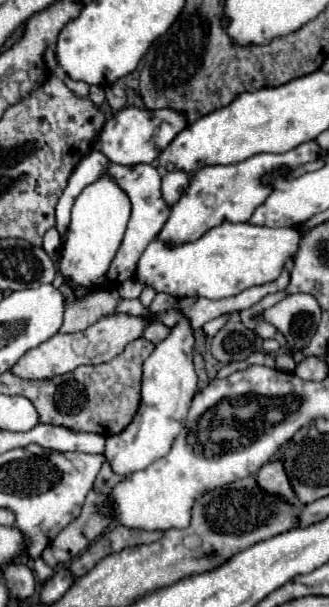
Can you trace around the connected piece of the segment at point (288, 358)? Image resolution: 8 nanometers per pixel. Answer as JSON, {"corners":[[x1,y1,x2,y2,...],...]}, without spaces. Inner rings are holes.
{"corners":[[279,352,279,354,275,354,275,364,277,364,277,368,281,370,281,372,293,372,295,370,295,360,293,360,293,356,291,354,287,354,287,352]]}

